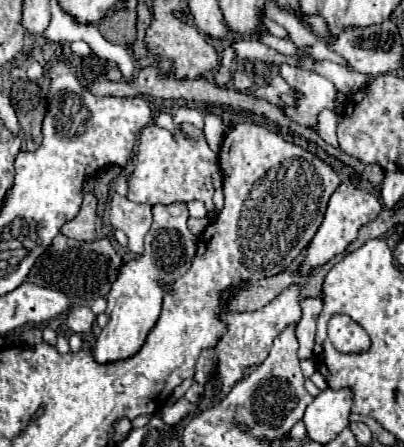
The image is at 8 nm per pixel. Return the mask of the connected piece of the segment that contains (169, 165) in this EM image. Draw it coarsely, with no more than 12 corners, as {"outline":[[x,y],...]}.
{"outline":[[148,124],[128,194],[202,200],[214,213],[218,154],[204,138]]}

